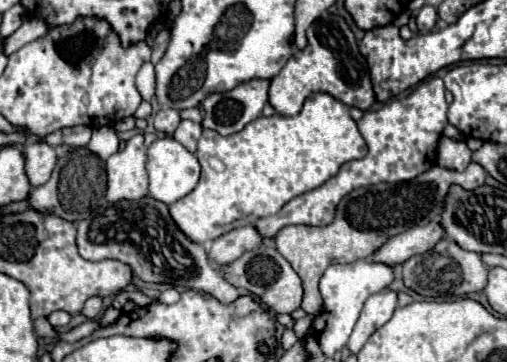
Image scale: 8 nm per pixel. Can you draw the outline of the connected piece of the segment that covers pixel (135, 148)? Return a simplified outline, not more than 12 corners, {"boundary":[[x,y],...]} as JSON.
{"boundary":[[144,136],[106,160],[108,202],[148,196]]}

